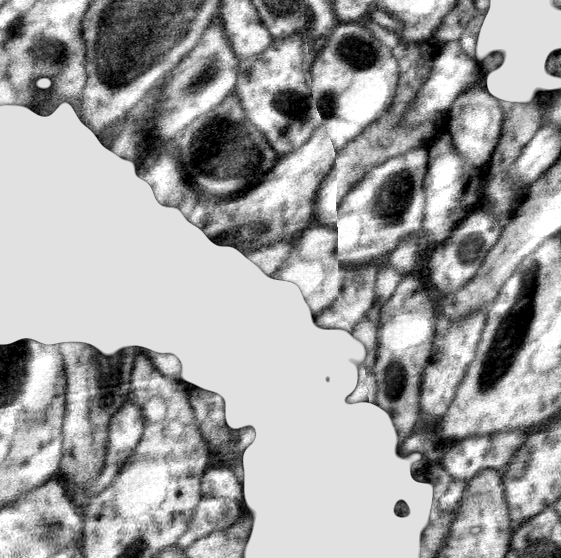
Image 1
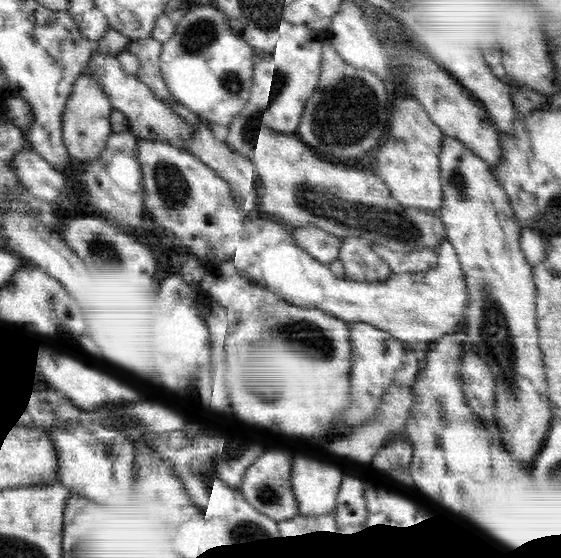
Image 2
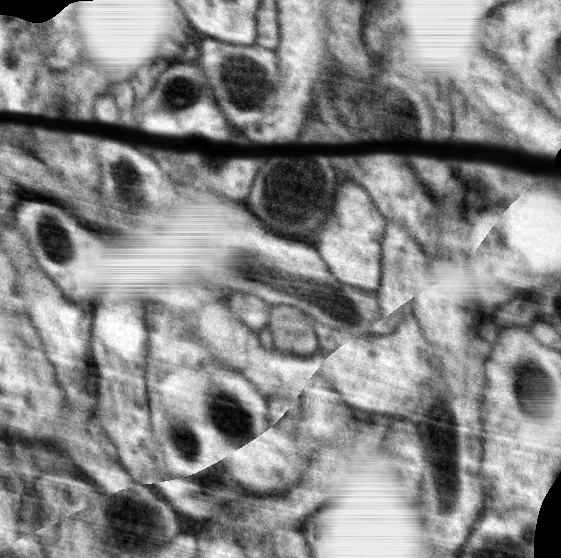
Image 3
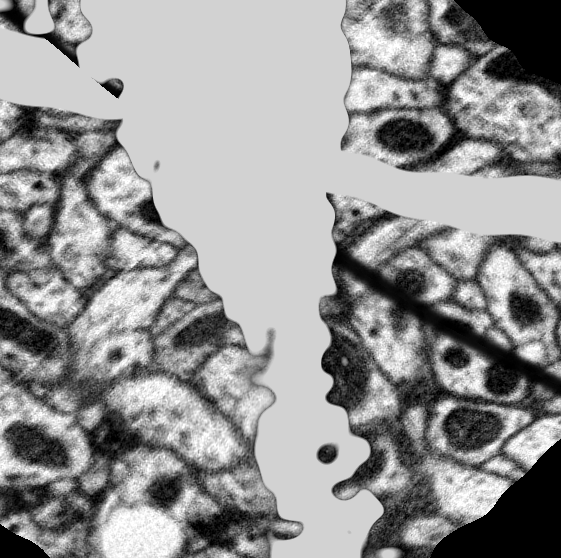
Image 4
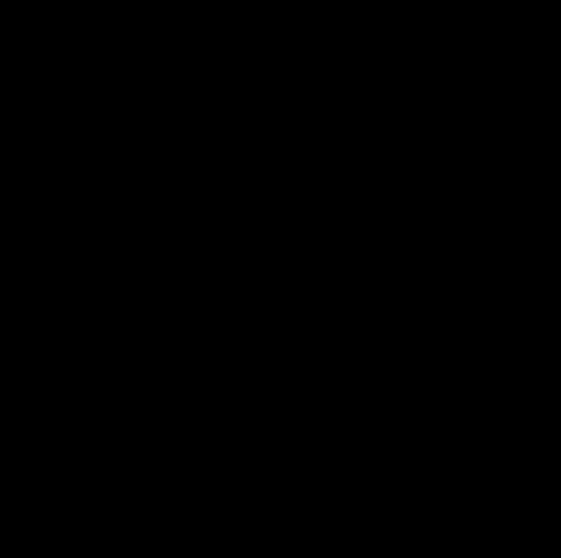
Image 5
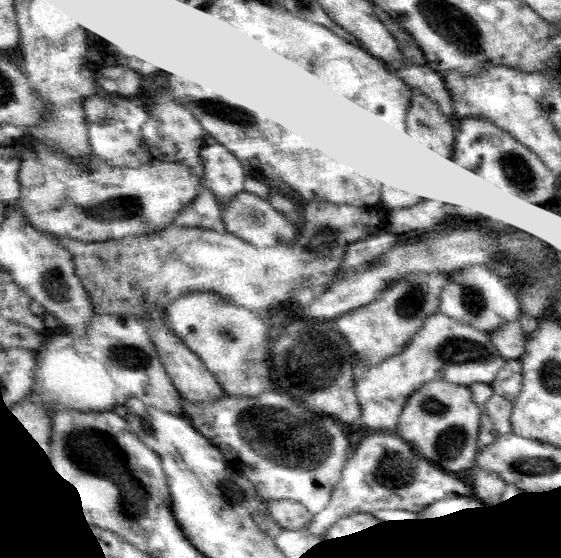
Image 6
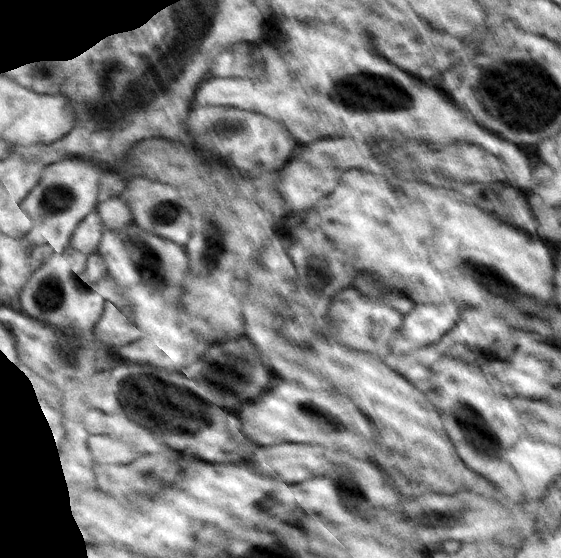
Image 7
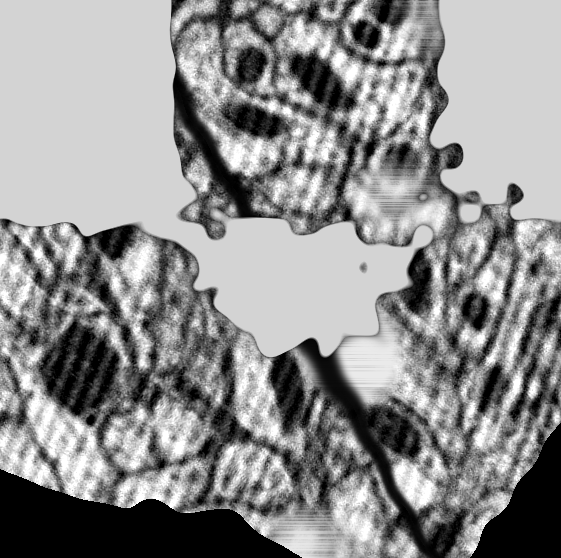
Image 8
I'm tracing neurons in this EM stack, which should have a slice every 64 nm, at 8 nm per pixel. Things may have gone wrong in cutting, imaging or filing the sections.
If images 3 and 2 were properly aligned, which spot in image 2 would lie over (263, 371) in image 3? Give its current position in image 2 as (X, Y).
(340, 300)

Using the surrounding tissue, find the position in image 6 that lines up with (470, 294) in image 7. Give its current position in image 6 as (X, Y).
(213, 129)

